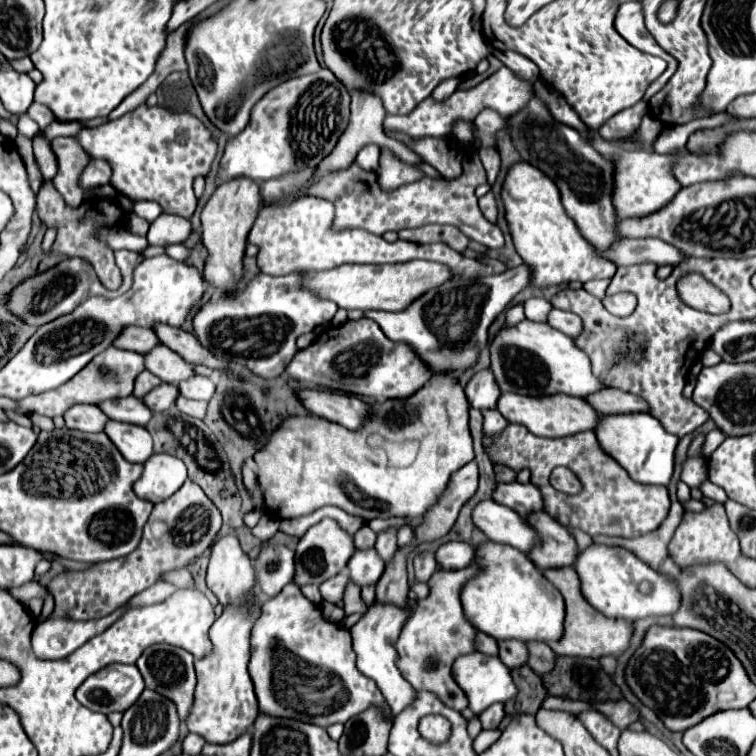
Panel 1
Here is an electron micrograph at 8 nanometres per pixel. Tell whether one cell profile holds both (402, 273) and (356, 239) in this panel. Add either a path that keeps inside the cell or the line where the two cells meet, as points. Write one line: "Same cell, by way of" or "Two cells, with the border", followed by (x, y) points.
Two cells, with the border (303, 272), (332, 270), (345, 264), (381, 265), (407, 263), (411, 260), (428, 260), (446, 264), (454, 272), (455, 278)

